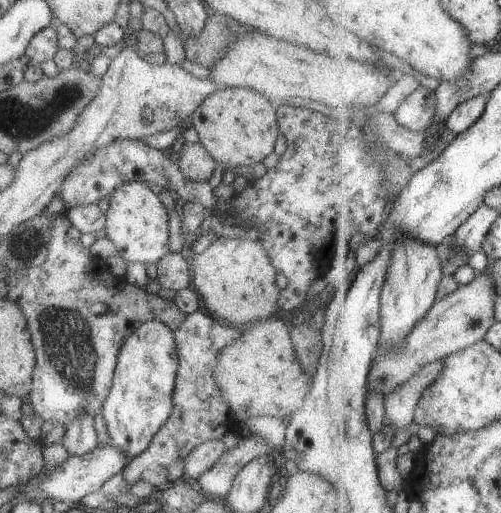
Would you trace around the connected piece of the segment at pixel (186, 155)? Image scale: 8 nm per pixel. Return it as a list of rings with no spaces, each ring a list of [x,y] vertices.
[[[186,142],[179,151],[176,165],[187,180],[207,183],[217,163],[209,156],[207,150],[201,146],[201,143]]]

